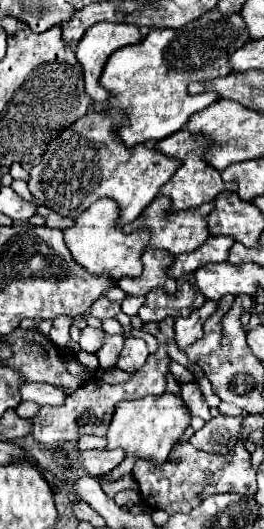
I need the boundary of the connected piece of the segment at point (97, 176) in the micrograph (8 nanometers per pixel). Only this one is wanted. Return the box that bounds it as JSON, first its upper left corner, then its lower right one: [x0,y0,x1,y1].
[27,111,177,227]

